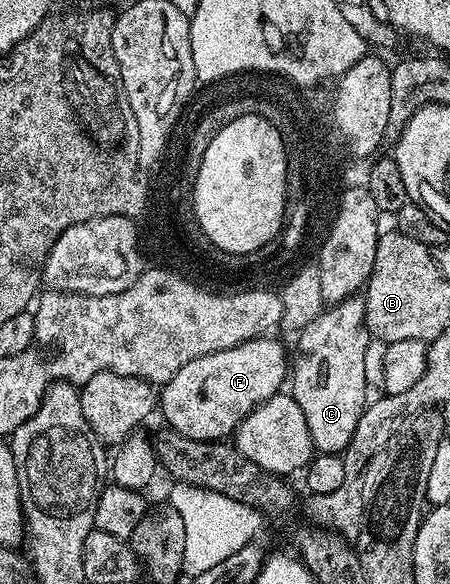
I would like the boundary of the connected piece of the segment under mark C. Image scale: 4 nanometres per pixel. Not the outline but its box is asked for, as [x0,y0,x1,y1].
[289,293,372,455]

